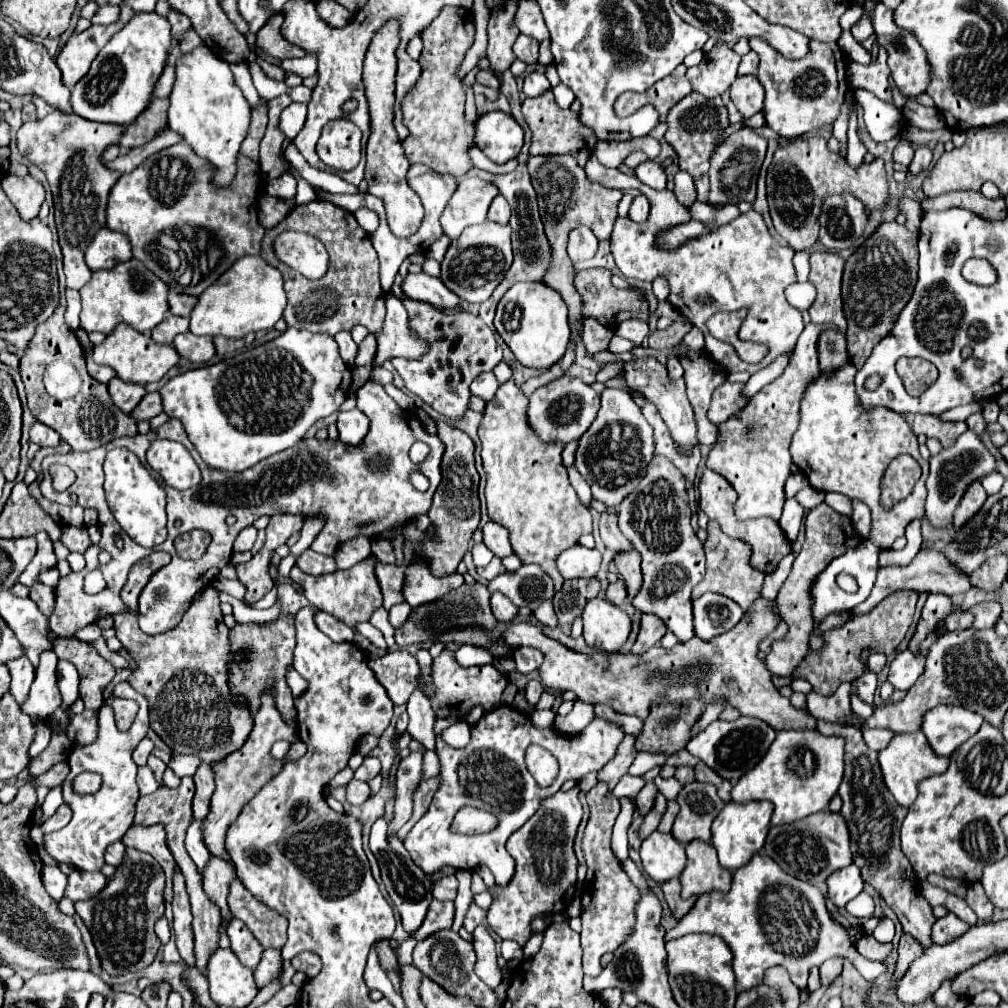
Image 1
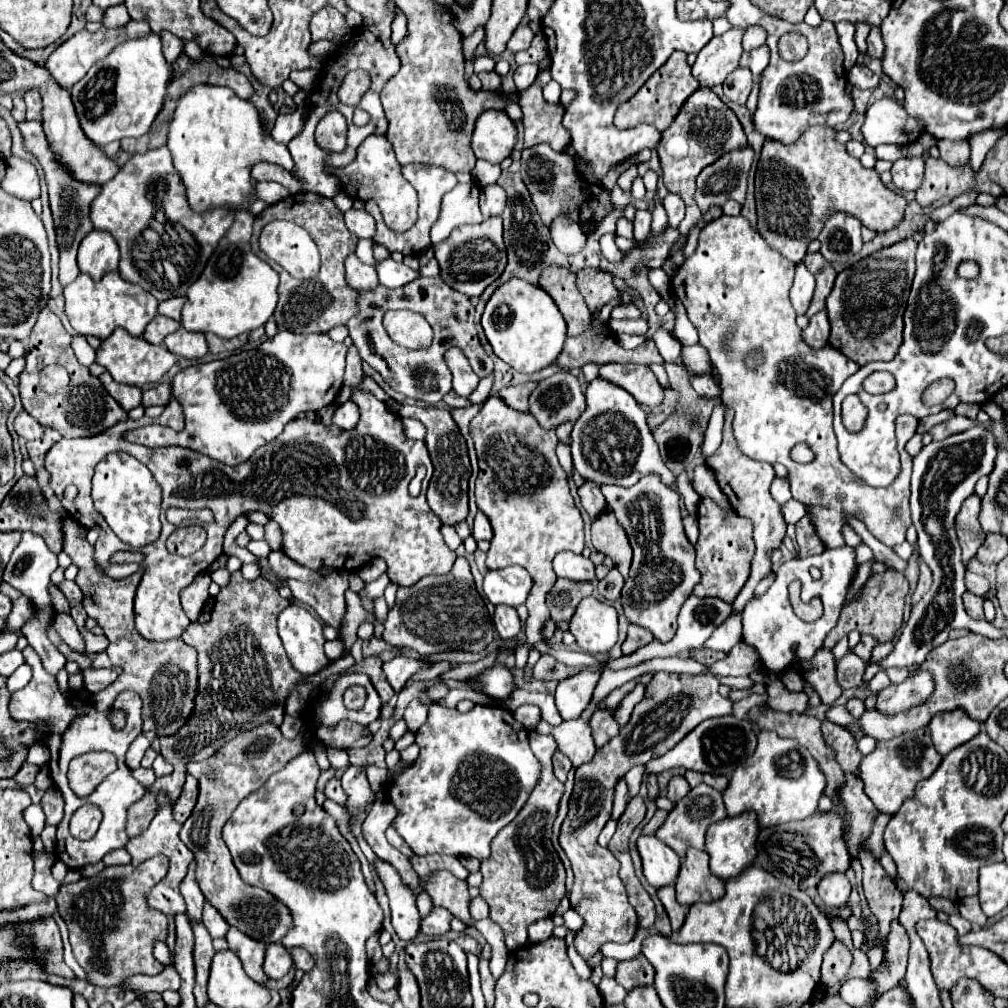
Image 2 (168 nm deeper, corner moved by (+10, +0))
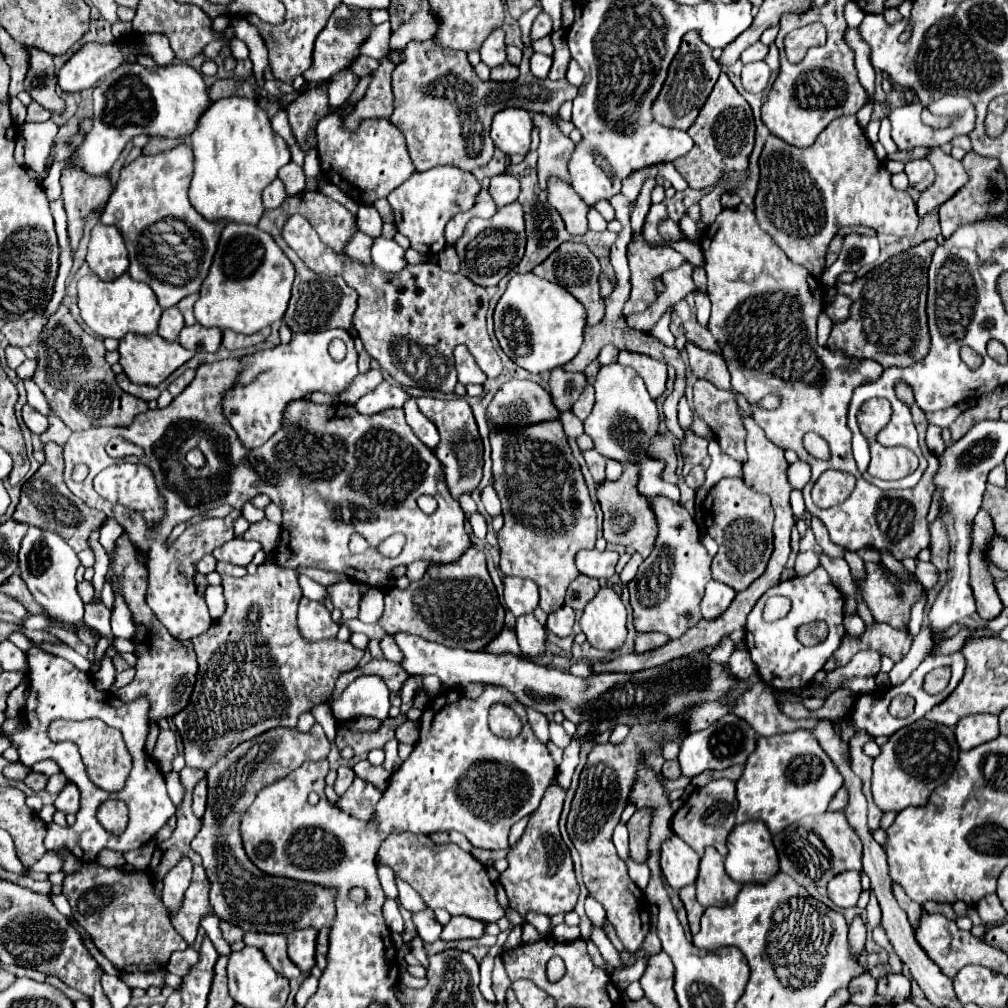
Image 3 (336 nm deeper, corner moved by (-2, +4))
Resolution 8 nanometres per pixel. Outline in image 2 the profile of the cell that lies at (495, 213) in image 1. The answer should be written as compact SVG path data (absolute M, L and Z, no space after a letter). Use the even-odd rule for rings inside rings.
M492 184L492 186L482 188L482 194L480 194L480 210L482 210L484 218L500 216L502 210L504 210L504 206L506 206L506 192L498 184Z

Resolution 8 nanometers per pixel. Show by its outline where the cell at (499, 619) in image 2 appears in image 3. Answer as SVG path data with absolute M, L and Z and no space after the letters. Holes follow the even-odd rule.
M534 614L520 616L516 620L516 632L524 658L540 658L546 652L546 630Z

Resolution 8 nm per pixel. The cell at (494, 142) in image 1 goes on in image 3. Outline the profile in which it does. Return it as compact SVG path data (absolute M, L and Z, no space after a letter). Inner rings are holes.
M508 108L494 116L492 140L504 154L526 154L530 150L530 132L534 124L526 110Z

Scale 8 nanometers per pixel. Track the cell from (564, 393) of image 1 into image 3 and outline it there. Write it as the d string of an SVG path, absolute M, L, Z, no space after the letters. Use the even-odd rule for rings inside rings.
M554 368L550 372L550 394L554 406L564 412L572 408L572 404L578 400L578 396L584 392L586 376L576 372L566 372L562 368Z

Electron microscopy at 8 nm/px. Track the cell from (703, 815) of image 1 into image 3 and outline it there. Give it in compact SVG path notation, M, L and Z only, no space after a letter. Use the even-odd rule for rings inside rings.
M718 778L718 780L714 780L714 782L710 782L710 784L702 786L702 788L696 788L688 796L688 800L684 802L684 806L672 818L672 830L686 844L690 844L700 856L704 854L704 850L708 846L714 846L722 856L726 856L728 854L726 838L728 838L730 830L736 826L734 824L734 816L736 816L734 782L726 780L726 778Z

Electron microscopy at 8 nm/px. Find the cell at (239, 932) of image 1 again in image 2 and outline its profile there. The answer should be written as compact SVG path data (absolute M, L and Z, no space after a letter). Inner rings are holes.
M230 928L228 930L226 940L228 940L228 948L242 960L246 974L254 982L264 984L266 982L266 976L262 972L262 962L264 962L264 948L266 946L262 942L246 936L244 932L240 932L236 928Z

